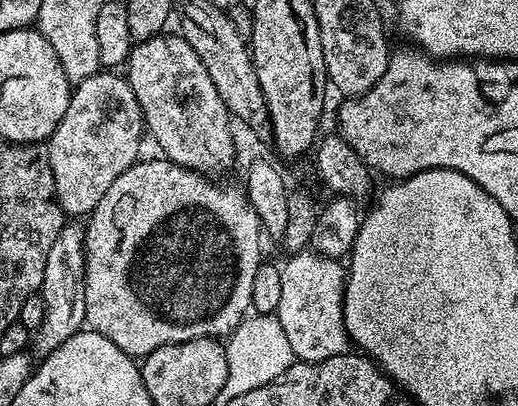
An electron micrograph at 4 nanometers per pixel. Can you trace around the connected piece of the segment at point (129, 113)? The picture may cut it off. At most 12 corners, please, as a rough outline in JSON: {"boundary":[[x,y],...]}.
{"boundary":[[126,76],[71,90],[46,142],[55,198],[83,219],[140,160]]}

